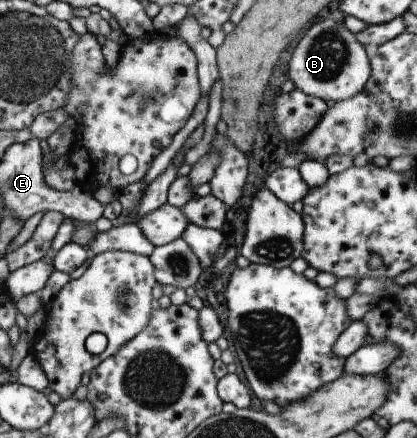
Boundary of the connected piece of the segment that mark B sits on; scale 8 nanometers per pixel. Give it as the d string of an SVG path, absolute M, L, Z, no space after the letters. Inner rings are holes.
M329 16L319 19L318 22L314 21L292 51L288 62L288 77L294 87L322 101L337 102L356 95L364 87L370 72L370 62L364 52L364 46L356 41L353 33L346 30L343 21L340 24L335 23Z

